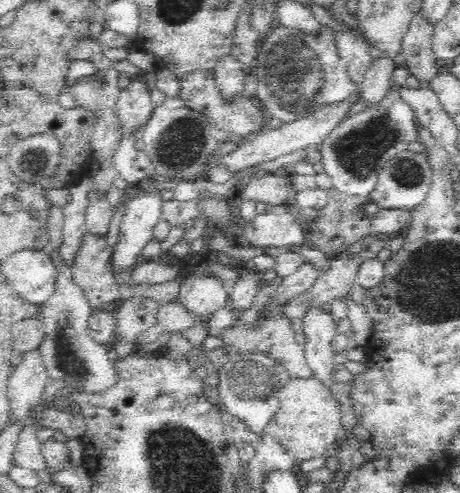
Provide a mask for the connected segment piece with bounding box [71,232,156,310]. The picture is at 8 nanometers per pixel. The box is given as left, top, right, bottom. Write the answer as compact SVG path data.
M90 233L84 235L84 242L82 248L76 257L76 262L71 268L73 272L73 281L79 286L84 294L85 300L92 309L100 309L109 302L115 300L128 300L132 296L138 296L138 298L148 298L146 296L146 290L148 286L156 286L156 284L148 284L148 282L138 283L124 283L118 284L114 279L113 268L113 252L114 248L110 247L104 239L100 237L94 237Z

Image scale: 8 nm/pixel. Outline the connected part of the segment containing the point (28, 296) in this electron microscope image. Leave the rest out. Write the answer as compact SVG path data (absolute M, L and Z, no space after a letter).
M21 250L4 264L8 284L23 301L37 308L53 296L58 269L45 251Z

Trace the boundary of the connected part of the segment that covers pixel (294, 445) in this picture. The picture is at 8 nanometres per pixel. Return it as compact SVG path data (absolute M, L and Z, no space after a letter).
M318 378L290 379L279 390L280 408L265 426L265 432L276 437L296 462L321 457L337 447L336 442L342 430L338 401L332 396L329 385Z

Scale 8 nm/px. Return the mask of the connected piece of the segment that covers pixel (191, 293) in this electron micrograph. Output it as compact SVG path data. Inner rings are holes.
M212 278L186 281L180 290L178 303L193 316L206 322L211 315L227 304L229 289Z

